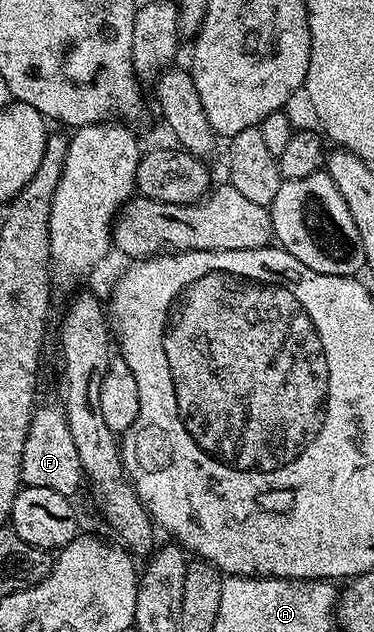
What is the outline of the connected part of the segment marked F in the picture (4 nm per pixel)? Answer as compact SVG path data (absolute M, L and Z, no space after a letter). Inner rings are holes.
M59 401L37 405L32 411L32 423L26 436L26 448L22 448L22 468L20 481L24 486L34 488L54 488L54 492L75 495L75 490L85 481L84 469L78 460L78 448L70 436L70 424L66 422L66 412Z

